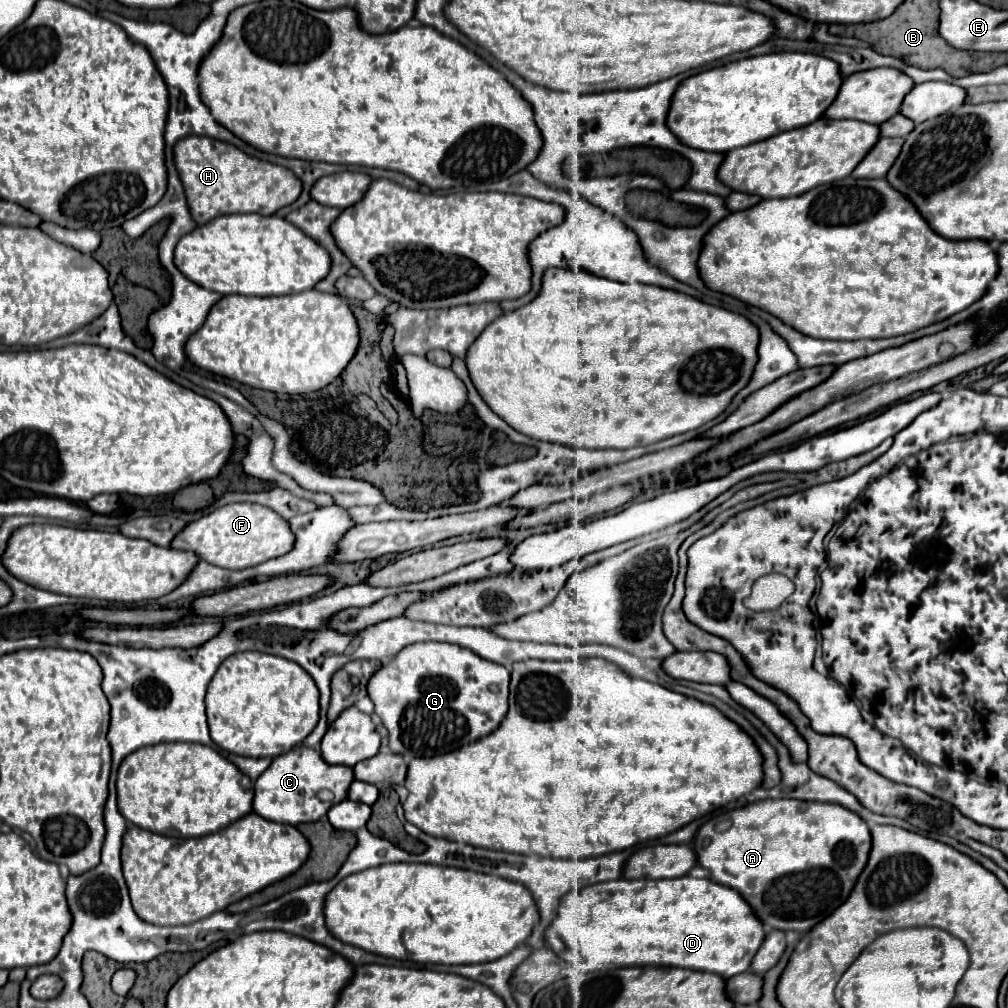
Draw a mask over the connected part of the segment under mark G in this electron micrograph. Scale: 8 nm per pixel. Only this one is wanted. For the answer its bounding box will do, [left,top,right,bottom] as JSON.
[369,642,509,758]

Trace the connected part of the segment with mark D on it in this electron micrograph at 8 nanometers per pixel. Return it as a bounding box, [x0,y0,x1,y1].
[545,864,765,980]

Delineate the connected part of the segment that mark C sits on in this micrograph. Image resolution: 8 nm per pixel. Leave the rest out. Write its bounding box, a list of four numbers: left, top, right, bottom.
[253,746,353,826]

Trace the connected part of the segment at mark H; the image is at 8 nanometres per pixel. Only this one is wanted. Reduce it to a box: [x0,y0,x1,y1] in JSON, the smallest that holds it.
[173,136,303,224]

